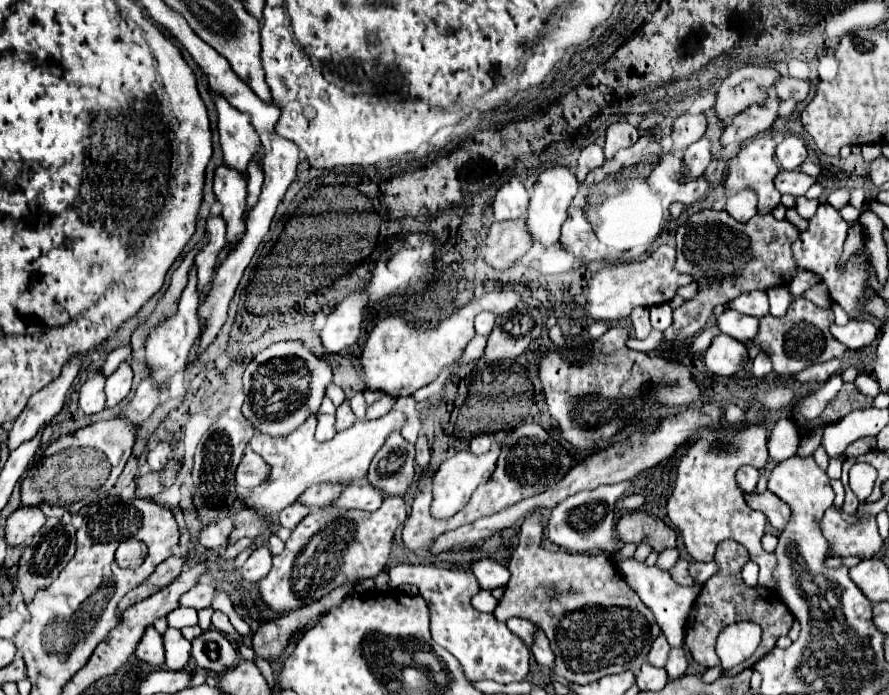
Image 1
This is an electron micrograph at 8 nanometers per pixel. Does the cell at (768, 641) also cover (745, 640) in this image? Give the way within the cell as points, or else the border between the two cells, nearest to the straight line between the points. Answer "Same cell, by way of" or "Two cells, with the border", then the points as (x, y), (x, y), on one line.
Two cells, with the border (719, 633), (721, 633), (725, 626), (738, 621), (754, 622), (758, 624), (758, 627), (762, 628), (762, 638), (758, 650), (748, 660), (739, 665)

